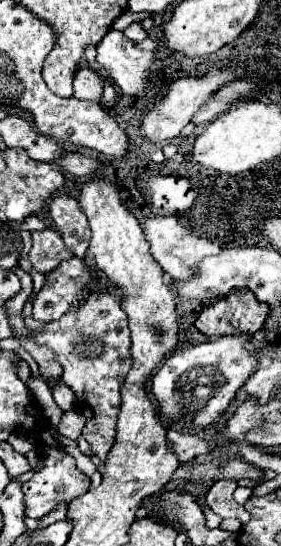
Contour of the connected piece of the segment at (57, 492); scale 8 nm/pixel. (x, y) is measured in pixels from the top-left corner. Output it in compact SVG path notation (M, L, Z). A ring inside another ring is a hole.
M39 443L39 451L41 451L41 461L43 461L42 472L35 473L27 483L21 485L21 489L25 493L25 515L33 517L33 519L41 519L49 511L53 511L57 507L57 503L61 503L61 501L69 503L71 499L87 493L91 487L91 479L75 465L73 457L59 451L55 445L43 447L43 443Z

